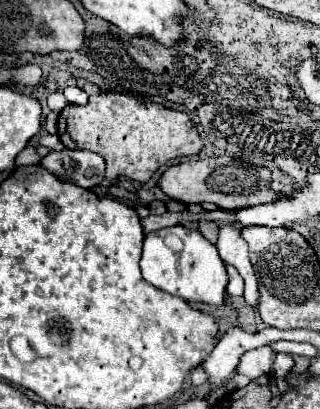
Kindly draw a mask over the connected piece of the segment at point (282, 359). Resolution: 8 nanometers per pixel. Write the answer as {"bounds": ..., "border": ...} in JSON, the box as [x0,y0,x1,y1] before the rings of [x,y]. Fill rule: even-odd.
{"bounds":[272,353,294,379],"border":[[[280,353],[280,355],[276,357],[276,361],[274,361],[272,375],[278,377],[278,379],[282,379],[282,377],[286,377],[286,375],[292,371],[292,367],[294,367],[294,359],[292,359],[292,355],[288,355],[288,353]]]}

